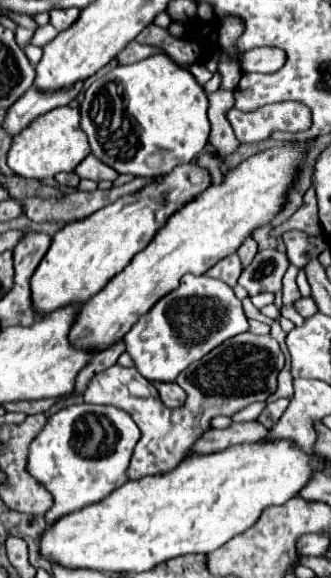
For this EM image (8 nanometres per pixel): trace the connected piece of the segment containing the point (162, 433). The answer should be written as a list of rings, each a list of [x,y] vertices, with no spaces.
[[[245,332],[223,342],[199,362],[193,362],[177,378],[177,384],[187,392],[187,402],[179,410],[167,408],[159,400],[159,394],[149,394],[149,382],[139,380],[139,372],[135,368],[123,368],[119,364],[97,374],[83,392],[83,400],[89,404],[113,404],[131,414],[141,430],[141,438],[135,446],[127,476],[131,480],[139,480],[143,476],[165,474],[187,458],[195,438],[209,428],[213,416],[233,416],[253,402],[265,402],[277,388],[277,374],[281,372],[283,362],[283,352],[271,334],[257,336]]]

